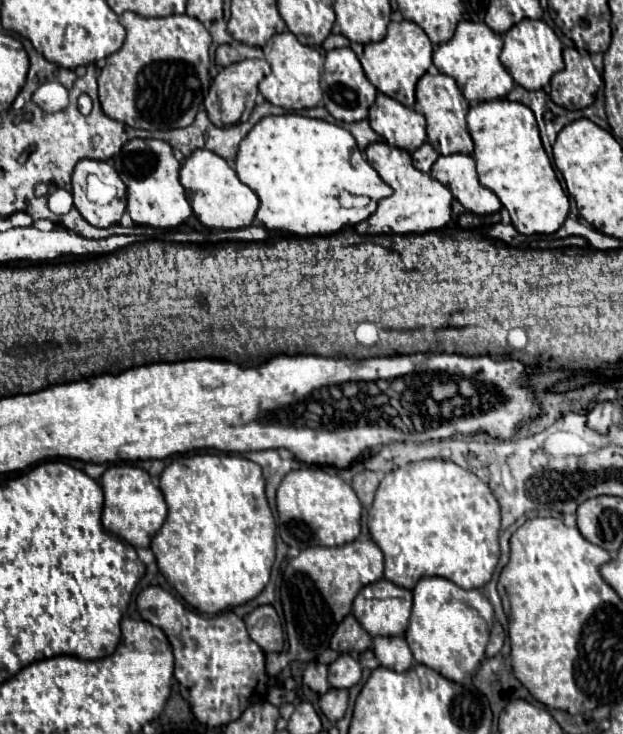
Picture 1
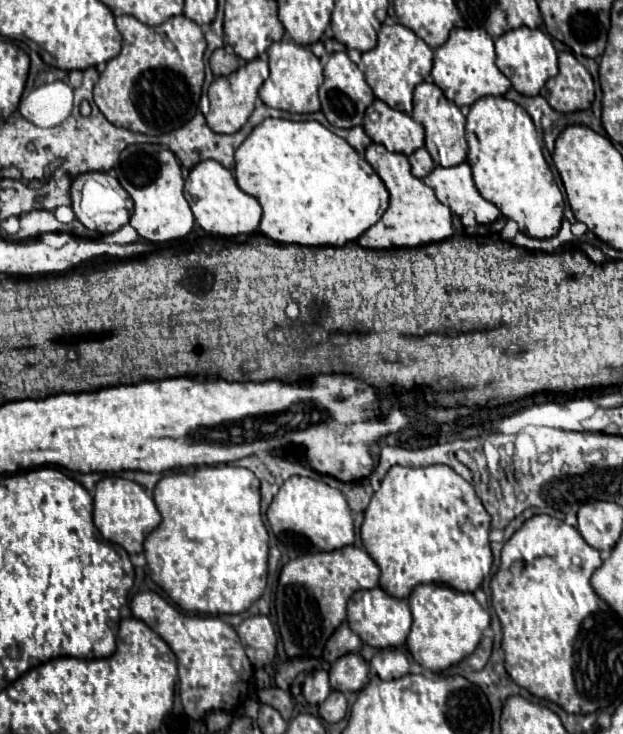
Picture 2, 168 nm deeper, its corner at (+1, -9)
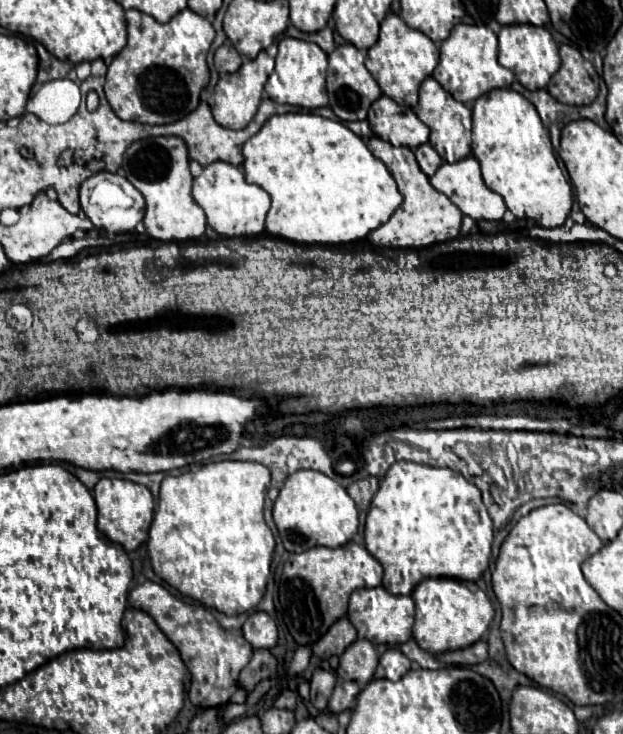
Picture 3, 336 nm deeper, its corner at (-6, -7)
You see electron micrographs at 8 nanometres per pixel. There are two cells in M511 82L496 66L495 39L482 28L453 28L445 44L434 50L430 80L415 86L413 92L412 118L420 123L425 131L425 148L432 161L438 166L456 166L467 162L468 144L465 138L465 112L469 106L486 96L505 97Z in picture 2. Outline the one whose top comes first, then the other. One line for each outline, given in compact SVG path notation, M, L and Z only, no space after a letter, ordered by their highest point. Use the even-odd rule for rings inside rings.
M453 28L445 44L434 50L430 75L446 98L462 109L486 96L505 97L511 82L496 66L495 39L482 28Z
M431 80L415 86L413 92L412 118L420 123L425 131L425 148L432 161L438 166L456 166L467 162L468 144L465 138L465 112L446 98L446 95Z

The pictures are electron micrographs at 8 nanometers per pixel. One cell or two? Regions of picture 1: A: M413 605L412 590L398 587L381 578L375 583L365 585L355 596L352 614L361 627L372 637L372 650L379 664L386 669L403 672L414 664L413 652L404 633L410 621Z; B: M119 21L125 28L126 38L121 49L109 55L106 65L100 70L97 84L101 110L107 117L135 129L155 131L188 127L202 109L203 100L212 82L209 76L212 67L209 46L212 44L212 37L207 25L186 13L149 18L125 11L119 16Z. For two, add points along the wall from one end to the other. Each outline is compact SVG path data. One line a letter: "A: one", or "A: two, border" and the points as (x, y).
A: two, border (403, 636), (378, 635), (372, 638)
B: one

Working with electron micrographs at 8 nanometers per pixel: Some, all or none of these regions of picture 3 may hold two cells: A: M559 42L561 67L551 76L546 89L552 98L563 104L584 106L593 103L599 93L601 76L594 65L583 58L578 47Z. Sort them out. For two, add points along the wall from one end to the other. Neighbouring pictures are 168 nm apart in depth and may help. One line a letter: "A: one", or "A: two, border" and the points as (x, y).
A: one

